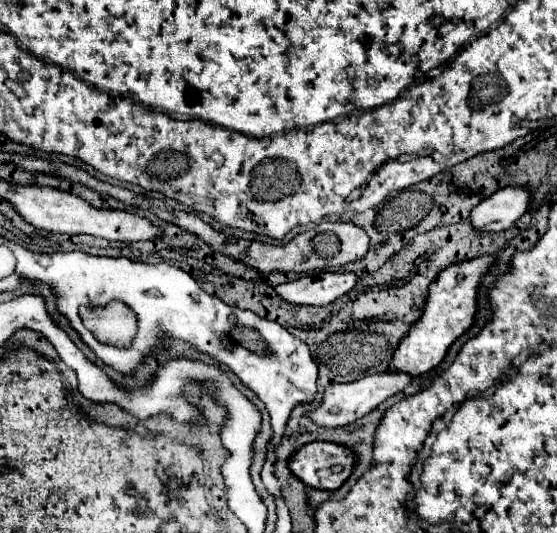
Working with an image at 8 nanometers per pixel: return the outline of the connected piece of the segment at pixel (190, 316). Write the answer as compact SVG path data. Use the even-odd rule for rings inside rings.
M70 251L70 253L52 253L52 257L50 257L52 261L50 261L50 265L46 267L46 269L50 269L50 275L46 275L46 271L44 271L44 277L34 277L34 279L40 279L40 281L44 281L44 283L48 283L52 289L54 289L54 293L56 293L56 299L58 299L58 309L70 319L70 323L72 323L72 327L80 333L80 337L88 343L88 347L92 349L92 347L96 347L96 337L92 335L92 331L88 331L88 327L84 327L84 323L80 323L80 315L76 315L76 307L80 307L80 303L88 303L88 307L92 307L92 303L104 303L104 299L124 299L124 303L128 303L128 307L132 307L132 311L136 311L136 315L140 315L140 331L144 331L144 327L148 327L148 335L152 335L152 339L158 339L158 335L162 335L162 333L168 333L168 335L172 335L172 337L180 337L180 339L184 339L184 341L188 341L190 345L194 345L194 347L198 347L202 353L208 353L208 355L212 355L214 359L218 359L220 363L224 363L224 365L228 365L240 379L242 379L242 383L246 385L246 387L250 387L258 397L260 397L260 401L264 401L264 405L266 405L266 409L268 409L268 413L270 413L270 417L272 417L272 429L274 429L274 437L272 437L272 447L278 447L280 445L280 441L282 441L282 435L284 435L284 429L286 429L286 423L288 423L288 417L290 417L290 413L292 413L292 409L296 407L296 405L300 405L300 403L312 403L314 401L314 397L316 397L316 379L318 379L318 365L316 365L316 361L312 359L312 355L310 355L310 349L308 349L308 345L304 343L304 341L300 341L298 337L294 337L294 335L290 335L282 325L278 325L276 321L270 321L270 319L264 319L264 317L258 317L256 313L252 313L252 311L242 311L242 309L238 309L238 307L232 307L232 305L226 305L224 301L220 301L218 297L214 297L214 295L208 295L204 289L200 289L200 285L188 275L188 273L184 273L182 269L178 269L178 267L174 267L174 265L170 265L170 263L158 263L158 265L150 265L150 263L140 263L140 261L130 261L128 257L116 257L116 259L112 259L112 257L96 257L96 255L90 255L90 253L84 253L84 251ZM238 325L244 325L244 327L252 327L252 329L258 329L260 331L260 335L266 339L266 343L268 343L268 347L270 347L270 355L272 357L258 357L258 353L252 353L252 351L248 351L248 349L244 349L244 347L240 347L238 343L234 343L232 339L230 339L230 331L234 329L234 327L238 327Z

